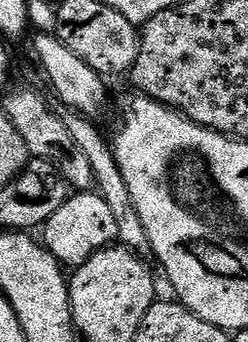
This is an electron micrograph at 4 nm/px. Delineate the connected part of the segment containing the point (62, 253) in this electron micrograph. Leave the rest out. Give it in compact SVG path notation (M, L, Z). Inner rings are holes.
M99 191L76 192L69 195L68 201L42 226L42 243L50 254L61 266L67 266L75 270L81 264L86 263L95 252L102 251L103 248L111 248L119 241L118 218L114 218L110 206L100 197ZM69 264L69 265L68 265Z

